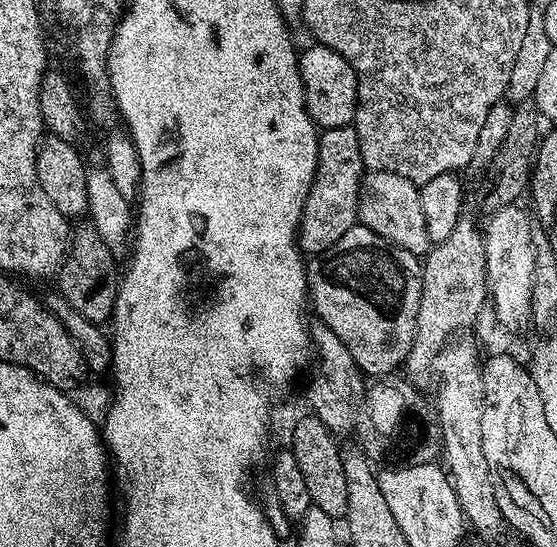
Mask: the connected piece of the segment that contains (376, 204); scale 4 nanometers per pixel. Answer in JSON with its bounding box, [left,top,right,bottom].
[357,171,431,258]

